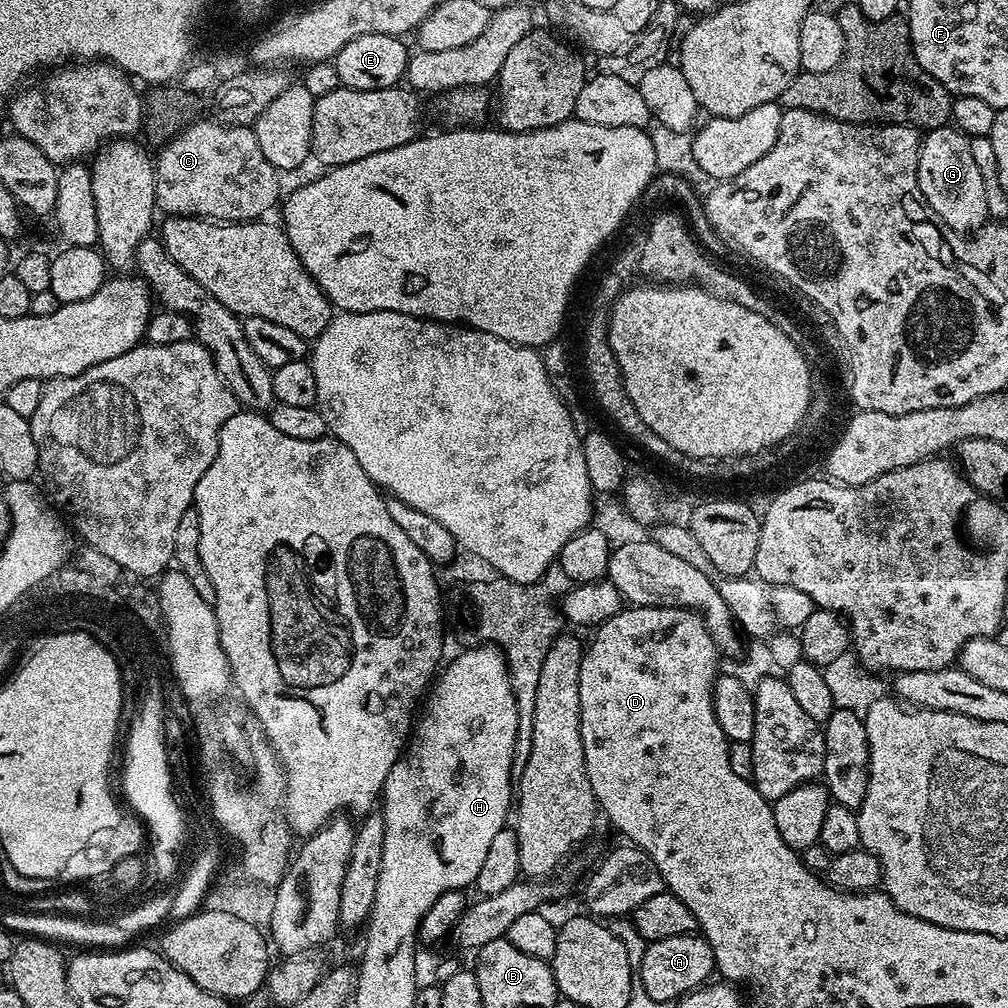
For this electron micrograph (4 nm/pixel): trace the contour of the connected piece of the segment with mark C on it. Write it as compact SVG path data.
M215 119L200 120L171 137L154 160L156 206L168 216L188 216L213 222L261 219L281 199L281 173L262 154L251 127L232 127Z

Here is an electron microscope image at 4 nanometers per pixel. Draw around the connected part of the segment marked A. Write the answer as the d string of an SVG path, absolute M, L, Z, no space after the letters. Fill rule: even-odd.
M703 935L675 936L651 941L648 948L638 956L638 984L650 998L667 1002L675 1002L681 996L696 991L713 975L716 959L712 948Z

